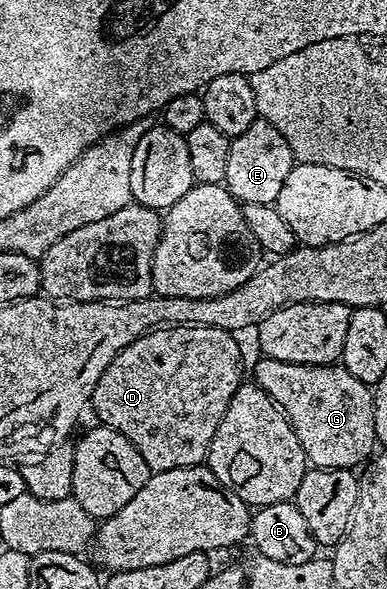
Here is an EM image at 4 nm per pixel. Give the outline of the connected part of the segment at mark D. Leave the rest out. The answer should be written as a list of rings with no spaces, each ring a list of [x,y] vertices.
[[[199,324],[163,326],[155,328],[152,332],[145,332],[140,338],[136,338],[136,342],[132,342],[127,348],[117,352],[114,355],[114,361],[104,370],[104,374],[100,374],[94,392],[90,396],[92,412],[94,408],[95,414],[98,415],[97,423],[112,429],[114,432],[124,434],[124,438],[128,438],[128,442],[132,442],[132,446],[136,446],[140,458],[144,458],[151,473],[172,470],[174,467],[201,465],[206,459],[206,451],[209,450],[212,438],[216,434],[216,426],[228,410],[228,402],[232,398],[232,394],[236,394],[238,385],[244,380],[244,376],[242,376],[242,352],[234,340],[237,339],[233,332],[225,332],[219,328],[209,328]]]

